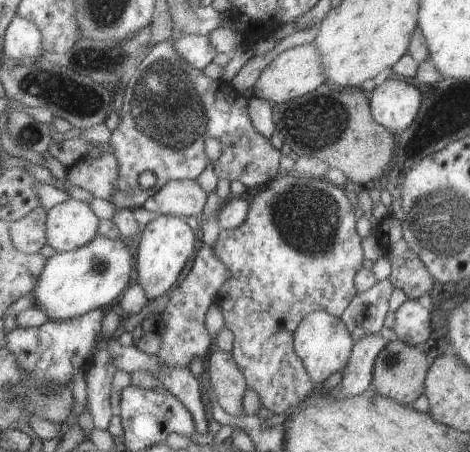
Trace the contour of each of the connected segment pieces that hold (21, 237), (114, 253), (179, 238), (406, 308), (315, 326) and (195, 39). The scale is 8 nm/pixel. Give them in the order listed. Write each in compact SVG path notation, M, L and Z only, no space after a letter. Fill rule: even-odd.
M40 208L22 220L10 223L12 226L12 240L25 253L34 254L46 248L49 244L49 210Z
M99 236L77 251L57 252L49 258L40 282L32 293L35 306L55 321L84 317L94 308L104 308L128 286L132 276L130 260L128 244L122 237L108 239Z
M173 214L146 217L143 225L136 258L137 284L144 289L149 299L155 299L168 292L170 286L178 280L178 276L181 276L180 272L184 270L188 258L194 254L196 240L193 229L186 223L185 218Z
M406 299L395 312L395 332L398 339L409 345L426 344L432 334L429 310L418 299Z
M321 310L311 312L302 319L294 333L293 347L304 363L312 382L316 386L321 386L331 374L342 372L346 368L354 343L352 333L341 317Z
M184 34L175 42L176 50L195 69L204 69L210 62L214 62L217 50L209 41L209 35Z

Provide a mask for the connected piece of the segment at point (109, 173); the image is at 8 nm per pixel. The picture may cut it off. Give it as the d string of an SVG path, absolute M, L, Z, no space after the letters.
M103 152L103 156L98 159L90 159L83 157L73 167L67 168L66 177L74 186L79 186L88 192L91 192L95 198L111 201L113 195L119 195L118 190L118 159L115 154Z

